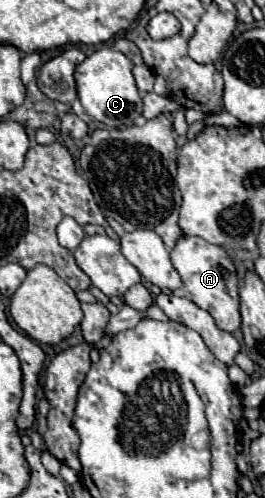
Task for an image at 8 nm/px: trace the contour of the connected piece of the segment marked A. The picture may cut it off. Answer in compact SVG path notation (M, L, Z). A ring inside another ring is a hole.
M185 236L171 250L171 262L177 268L185 288L191 292L191 300L213 316L217 328L225 332L235 332L241 326L239 276L237 276L235 264L229 258L229 254L221 246L209 244L203 238Z

